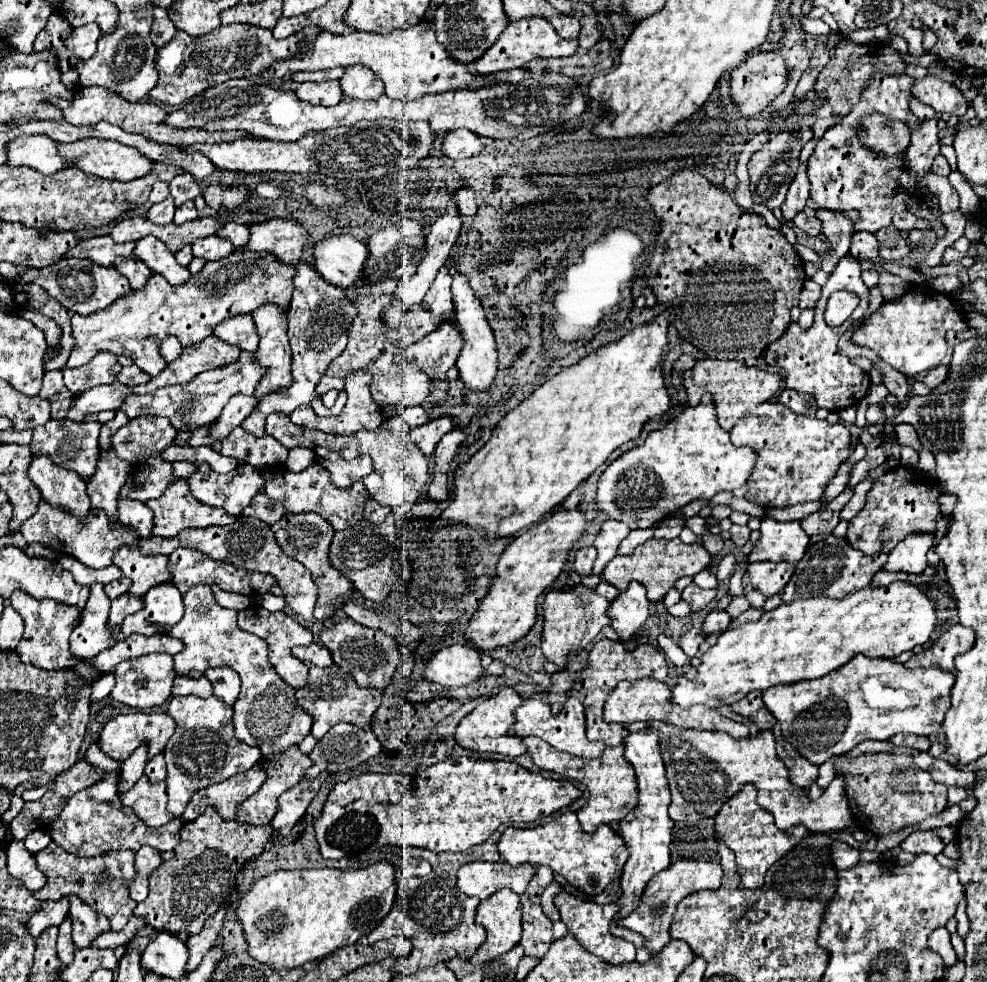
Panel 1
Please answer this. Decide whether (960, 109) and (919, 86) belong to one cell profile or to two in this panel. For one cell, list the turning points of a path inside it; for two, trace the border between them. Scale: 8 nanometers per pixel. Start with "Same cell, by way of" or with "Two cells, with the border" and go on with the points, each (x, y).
Same cell, by way of (939, 101), (929, 89)

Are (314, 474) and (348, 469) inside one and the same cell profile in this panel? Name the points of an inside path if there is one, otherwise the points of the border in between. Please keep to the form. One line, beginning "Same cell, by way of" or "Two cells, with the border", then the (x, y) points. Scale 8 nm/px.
Two cells, with the border (315, 461), (329, 470), (333, 485), (341, 489), (348, 489), (354, 485), (354, 482), (361, 481)

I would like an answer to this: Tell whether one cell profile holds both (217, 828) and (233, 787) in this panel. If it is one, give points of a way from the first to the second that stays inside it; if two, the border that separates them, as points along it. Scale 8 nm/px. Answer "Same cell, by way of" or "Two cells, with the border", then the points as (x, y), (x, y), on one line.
Two cells, with the border (185, 822), (195, 820), (210, 806), (215, 808), (216, 812), (224, 820), (235, 820)

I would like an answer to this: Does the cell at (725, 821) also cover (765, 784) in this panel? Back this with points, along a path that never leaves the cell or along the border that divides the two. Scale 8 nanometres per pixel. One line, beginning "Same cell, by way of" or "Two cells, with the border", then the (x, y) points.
Two cells, with the border (712, 820), (720, 811), (720, 808), (734, 794), (737, 794), (746, 784), (752, 783), (757, 790), (758, 804), (764, 810), (772, 813), (778, 827)

